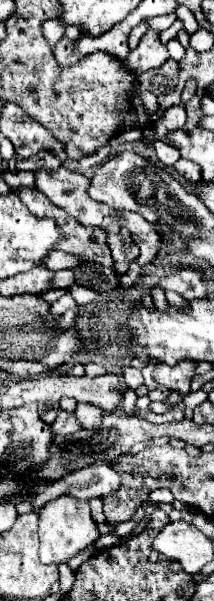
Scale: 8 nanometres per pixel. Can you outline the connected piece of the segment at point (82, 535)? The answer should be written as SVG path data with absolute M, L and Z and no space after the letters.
M60 496L46 504L40 514L40 560L42 564L62 564L68 562L68 558L76 556L78 552L86 550L92 546L98 538L100 532L96 528L94 518L90 516L90 506L84 500L76 500L72 496Z

